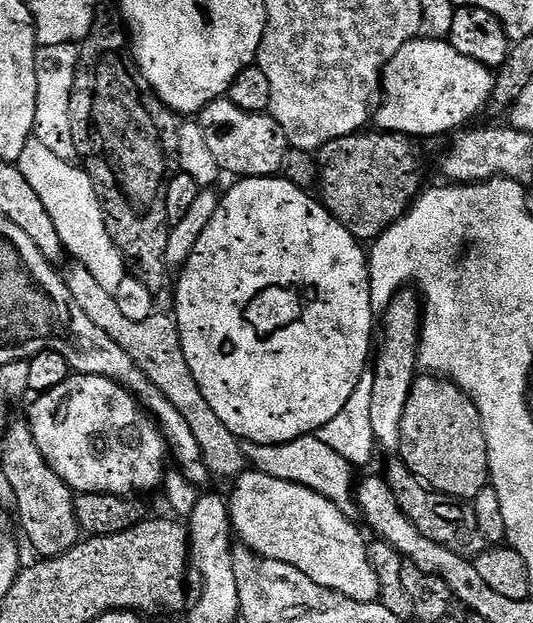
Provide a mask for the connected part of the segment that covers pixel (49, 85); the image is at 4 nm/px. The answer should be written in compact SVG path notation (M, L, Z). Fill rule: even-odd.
M51 44L42 46L35 56L37 77L37 103L35 104L35 128L33 133L42 144L51 148L57 156L72 161L77 158L77 149L71 132L71 92L75 84L75 72L81 55L80 45Z

